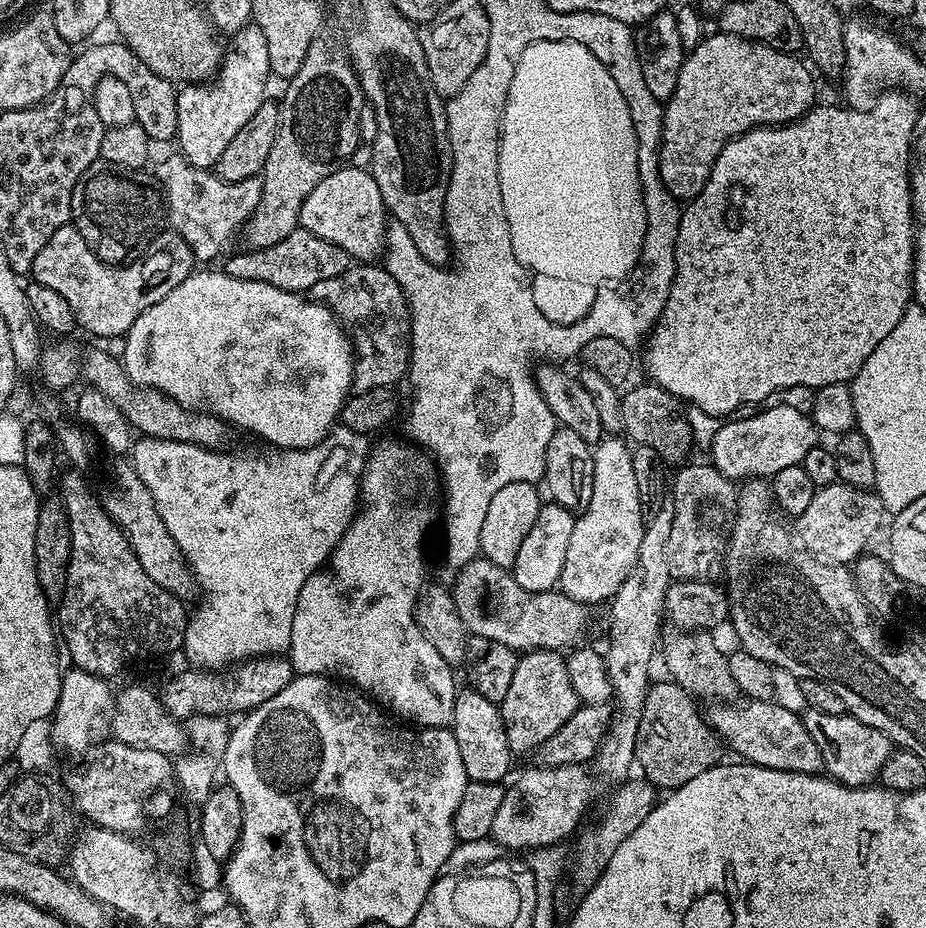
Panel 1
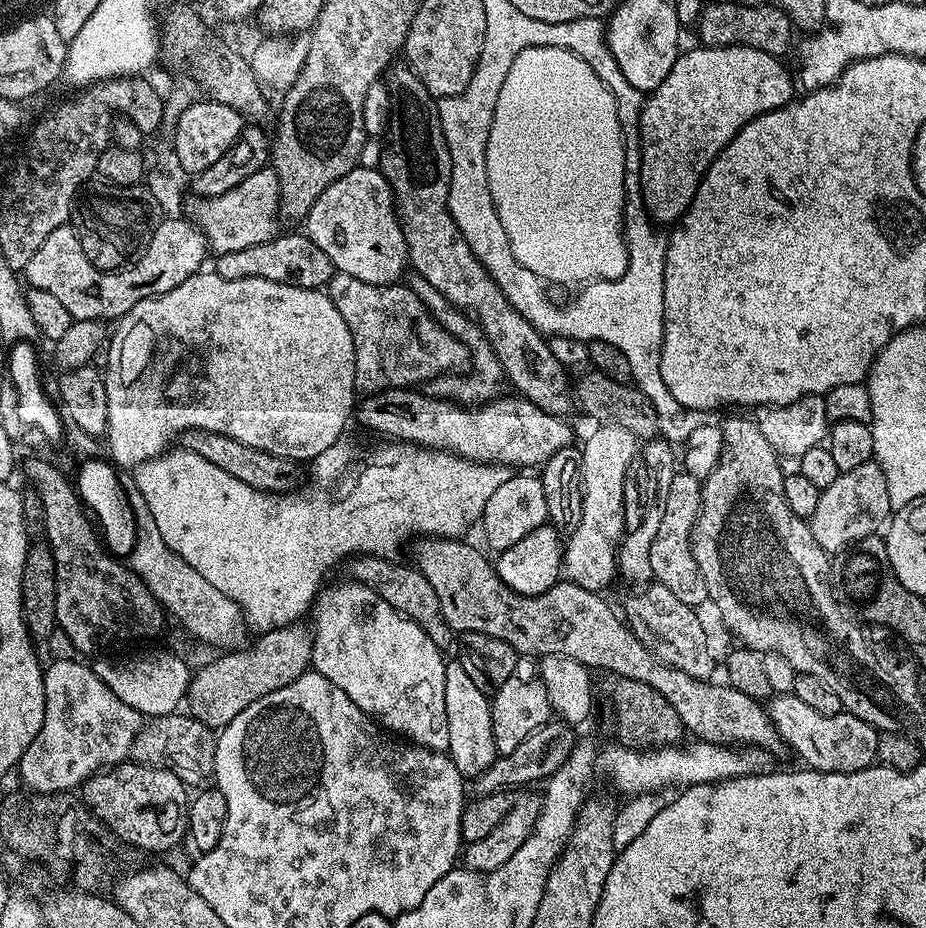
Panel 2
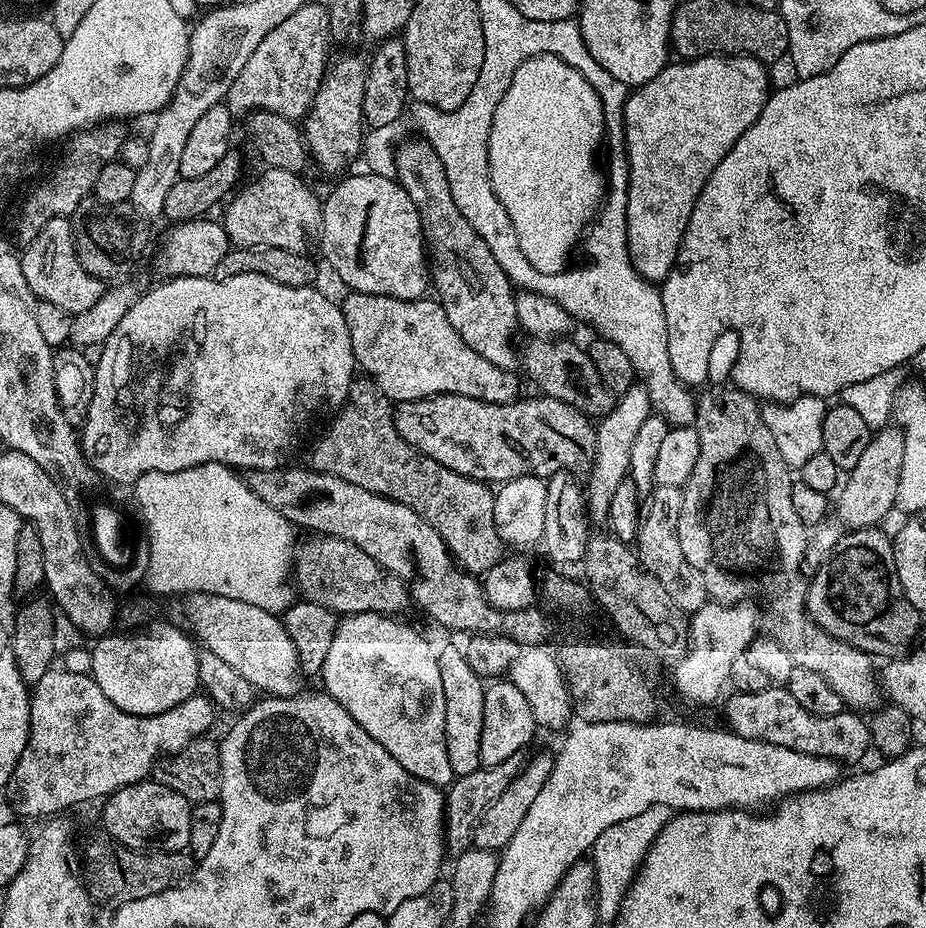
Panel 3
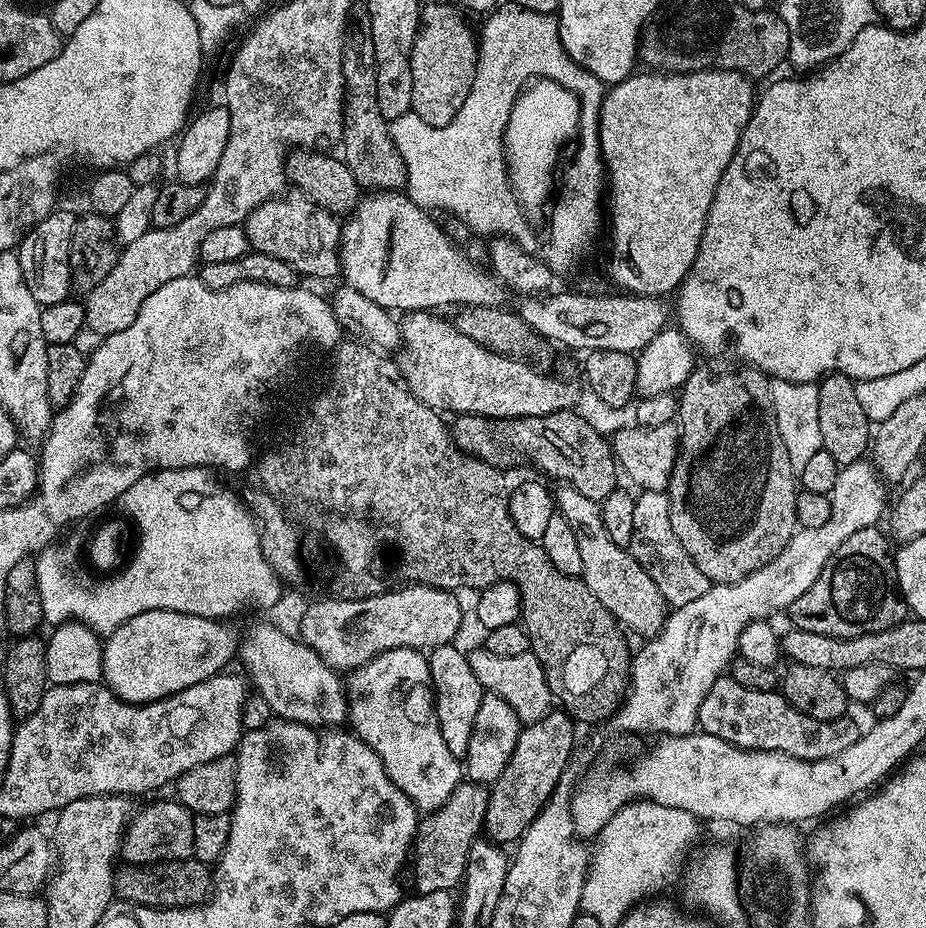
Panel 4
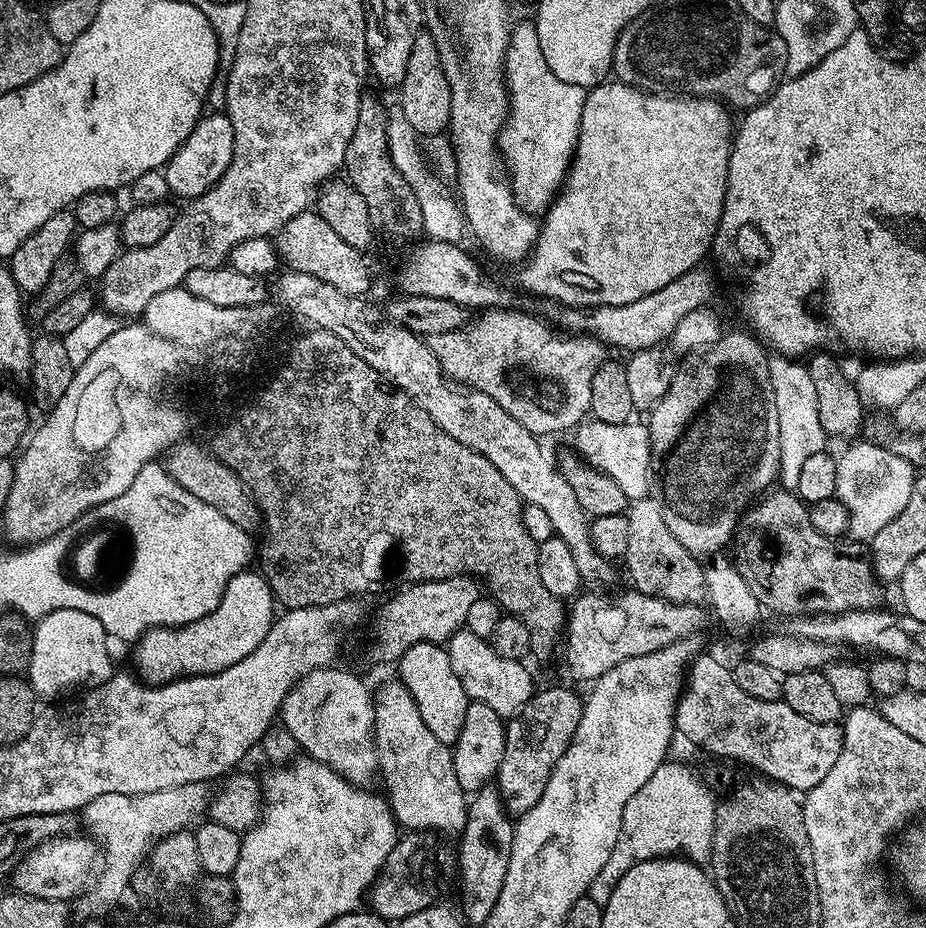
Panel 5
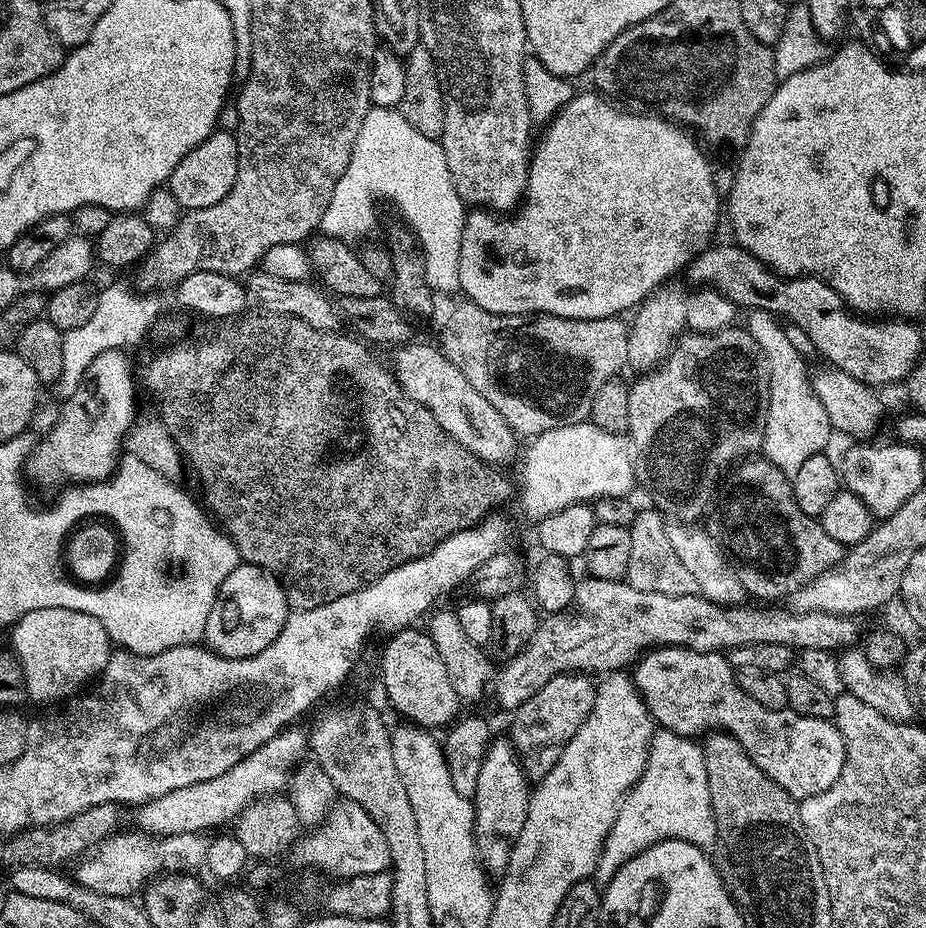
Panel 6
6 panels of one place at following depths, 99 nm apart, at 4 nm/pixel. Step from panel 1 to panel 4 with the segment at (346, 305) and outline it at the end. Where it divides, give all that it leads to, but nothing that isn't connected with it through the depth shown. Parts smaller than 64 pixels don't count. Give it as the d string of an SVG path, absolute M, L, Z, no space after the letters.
M435 311L410 312L399 321L400 340L404 353L398 359L400 375L408 389L423 404L435 408L441 414L467 414L469 416L487 416L492 420L521 420L531 416L554 414L555 411L571 409L576 400L576 388L560 376L551 376L538 369L525 359L504 356L491 352L471 341L465 334L459 333L452 322L443 320L443 315Z

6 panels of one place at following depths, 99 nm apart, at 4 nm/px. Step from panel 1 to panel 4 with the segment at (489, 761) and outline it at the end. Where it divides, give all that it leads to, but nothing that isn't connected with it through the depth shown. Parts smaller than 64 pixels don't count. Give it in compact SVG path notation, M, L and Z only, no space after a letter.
M455 643L443 644L427 653L428 679L432 681L436 721L438 730L442 732L442 742L446 742L450 754L462 758L466 754L466 746L470 744L470 730L474 730L478 706L482 706L486 693L470 670L467 655L463 651L460 653L456 647Z

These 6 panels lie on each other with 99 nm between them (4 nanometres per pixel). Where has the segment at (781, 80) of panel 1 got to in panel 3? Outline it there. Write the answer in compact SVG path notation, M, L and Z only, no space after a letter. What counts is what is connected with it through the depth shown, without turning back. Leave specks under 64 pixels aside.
M709 54L669 63L650 82L631 89L624 103L624 141L628 151L630 182L626 202L626 234L632 265L640 276L663 282L676 261L694 202L706 186L714 166L750 130L754 118L762 114L770 95L765 61L743 54Z

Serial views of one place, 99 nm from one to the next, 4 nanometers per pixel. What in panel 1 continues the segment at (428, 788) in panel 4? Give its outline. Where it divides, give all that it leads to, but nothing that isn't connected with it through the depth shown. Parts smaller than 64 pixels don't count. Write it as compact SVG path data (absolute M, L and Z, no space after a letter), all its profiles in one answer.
M392 440L377 448L375 445L369 451L364 470L358 476L356 514L336 543L327 567L319 568L313 576L306 578L298 594L288 647L293 673L339 678L359 691L371 694L385 709L393 708L388 710L397 717L421 728L449 727L458 691L452 677L453 665L447 664L438 655L438 650L426 642L416 624L416 597L426 583L424 535L436 516L436 508L428 499L435 488L432 468L420 460L418 453L407 452Z

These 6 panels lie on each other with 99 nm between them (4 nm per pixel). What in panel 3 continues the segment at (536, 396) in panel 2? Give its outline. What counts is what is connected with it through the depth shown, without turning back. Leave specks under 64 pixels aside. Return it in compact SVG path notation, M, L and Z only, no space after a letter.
M423 138L405 139L394 152L394 179L403 186L406 194L410 194L410 202L418 210L418 218L422 222L426 255L430 261L430 284L434 289L435 299L440 301L442 310L446 310L446 318L450 318L450 326L458 330L462 342L470 346L486 362L494 362L499 368L515 369L518 364L517 349L512 349L512 335L518 332L516 322L516 295L511 278L498 266L494 254L490 254L490 246L482 242L482 234L466 222L462 210L454 206L454 194L450 194L450 182L446 182L446 170L438 158L438 154Z

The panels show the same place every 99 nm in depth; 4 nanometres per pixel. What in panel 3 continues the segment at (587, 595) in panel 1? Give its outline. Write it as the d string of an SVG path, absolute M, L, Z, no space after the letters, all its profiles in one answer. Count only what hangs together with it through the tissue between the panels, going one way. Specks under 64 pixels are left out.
M637 382L613 403L609 412L599 417L595 425L596 452L593 454L591 469L586 476L588 478L588 484L586 480L586 516L593 525L600 523L603 525L609 519L610 502L614 502L614 494L618 494L618 486L622 486L622 482L630 476L628 467L630 466L630 450L634 447L634 437L638 434L642 422L646 422L646 418L650 415L653 415L653 411L648 391L645 390L643 383Z

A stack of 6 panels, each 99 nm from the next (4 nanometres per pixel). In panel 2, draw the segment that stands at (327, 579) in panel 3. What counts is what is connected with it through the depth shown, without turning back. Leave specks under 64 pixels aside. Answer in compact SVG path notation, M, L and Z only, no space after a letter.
M361 555L352 562L353 581L373 588L376 595L390 602L393 610L400 613L405 620L413 620L428 635L430 642L434 642L436 648L448 650L451 644L453 647L454 633L446 618L442 618L442 606L438 606L438 594L434 594L434 586L430 586L430 582L421 574L419 568L415 566L407 568L404 562L384 560L380 556Z

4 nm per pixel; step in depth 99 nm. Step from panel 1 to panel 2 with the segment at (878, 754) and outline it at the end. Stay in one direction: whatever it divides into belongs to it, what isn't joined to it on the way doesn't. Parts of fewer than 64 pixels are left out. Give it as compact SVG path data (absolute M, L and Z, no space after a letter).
M791 694L773 695L766 707L780 739L808 763L805 765L809 769L818 772L857 772L877 763L881 733L874 726L862 722L862 718L845 711L829 716L818 714L818 710L806 706L806 702Z

